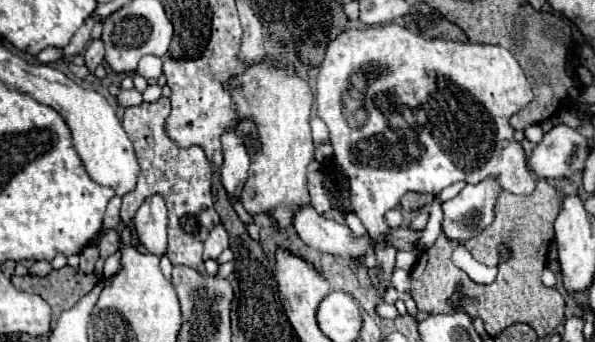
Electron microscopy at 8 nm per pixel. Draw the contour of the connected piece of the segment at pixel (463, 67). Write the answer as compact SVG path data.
M388 24L388 26L364 26L364 28L352 28L348 32L342 32L340 36L336 36L336 40L330 42L330 46L326 48L326 58L320 66L318 72L318 80L316 80L316 104L318 104L318 116L326 122L328 132L330 132L330 144L334 148L334 164L338 170L342 170L348 176L348 184L350 184L350 200L352 200L352 208L354 212L360 216L362 224L366 226L366 230L370 232L372 238L378 240L378 248L376 248L376 258L378 258L378 268L380 270L394 270L394 260L396 260L396 250L392 246L384 244L384 236L388 234L388 226L384 224L384 212L392 210L400 204L400 198L414 190L414 192L440 194L442 188L454 184L454 182L468 182L468 184L478 184L480 180L488 178L488 176L496 176L502 184L504 190L512 192L512 194L532 194L536 188L536 180L534 176L528 172L524 160L526 154L522 150L522 146L518 142L514 142L514 130L510 126L510 116L514 116L516 112L520 112L526 104L532 102L532 90L530 84L522 72L522 68L518 66L518 62L514 60L514 56L502 48L502 46L492 46L492 44L456 44L456 42L448 42L448 40L424 40L418 34L408 32L402 26L396 24Z

